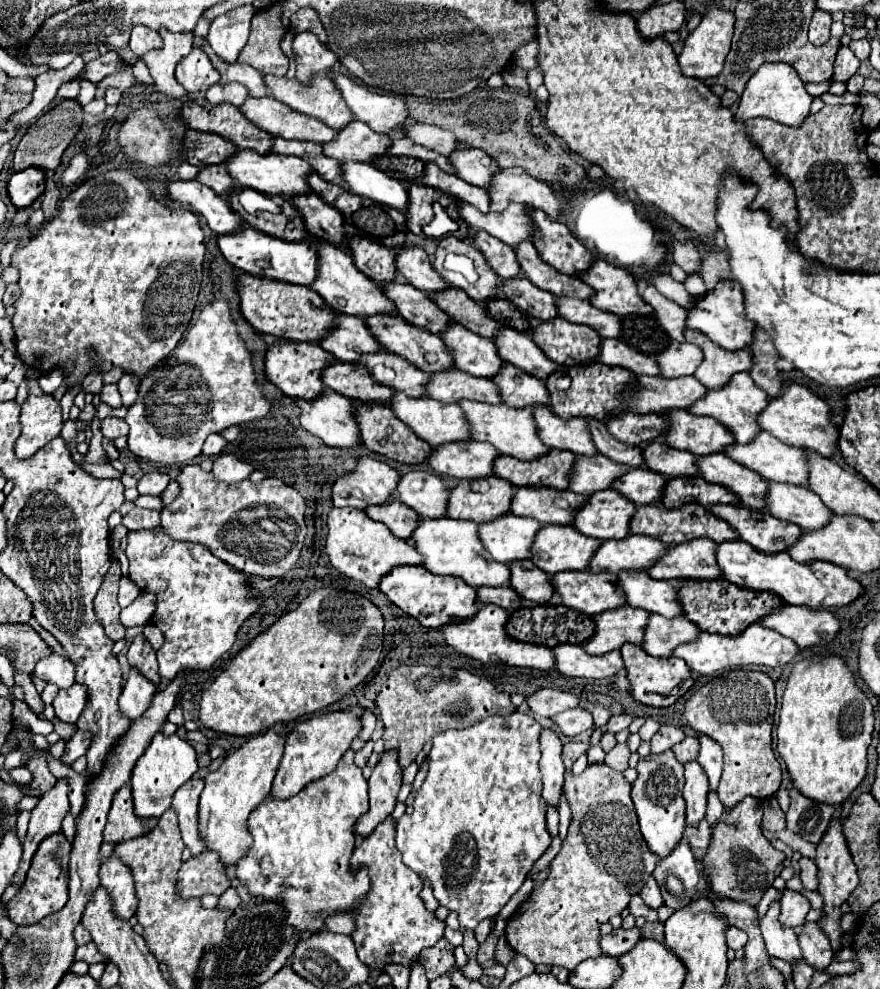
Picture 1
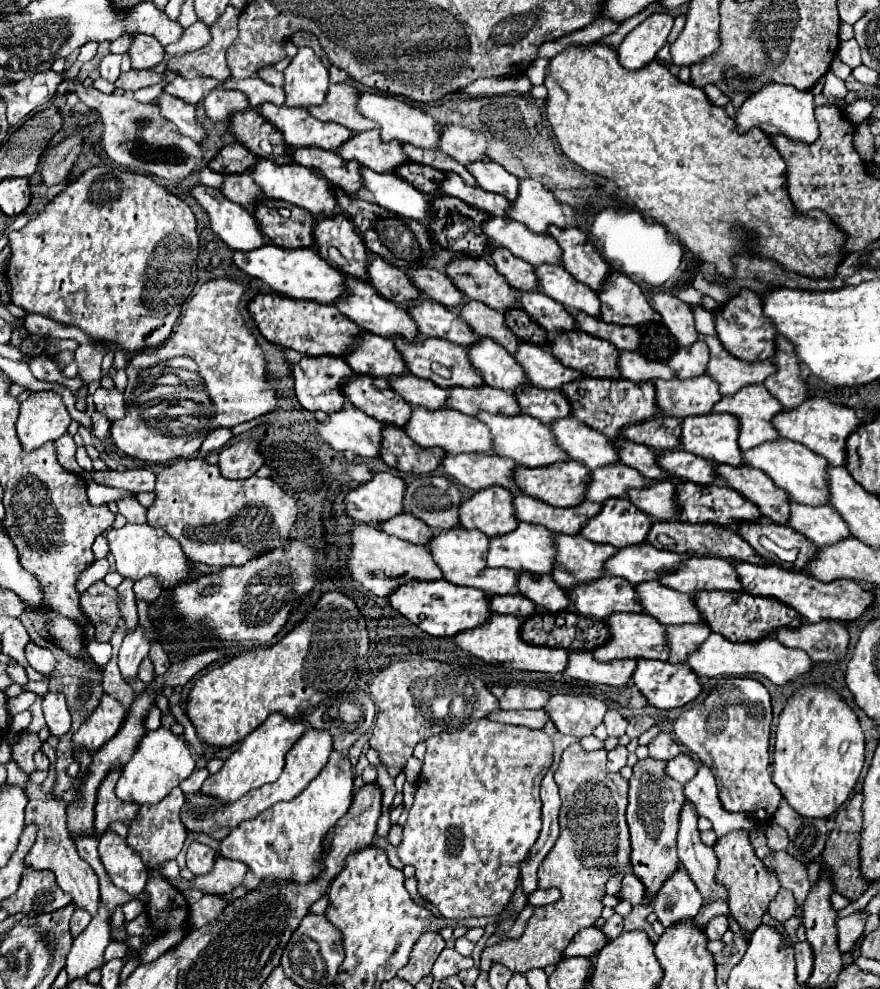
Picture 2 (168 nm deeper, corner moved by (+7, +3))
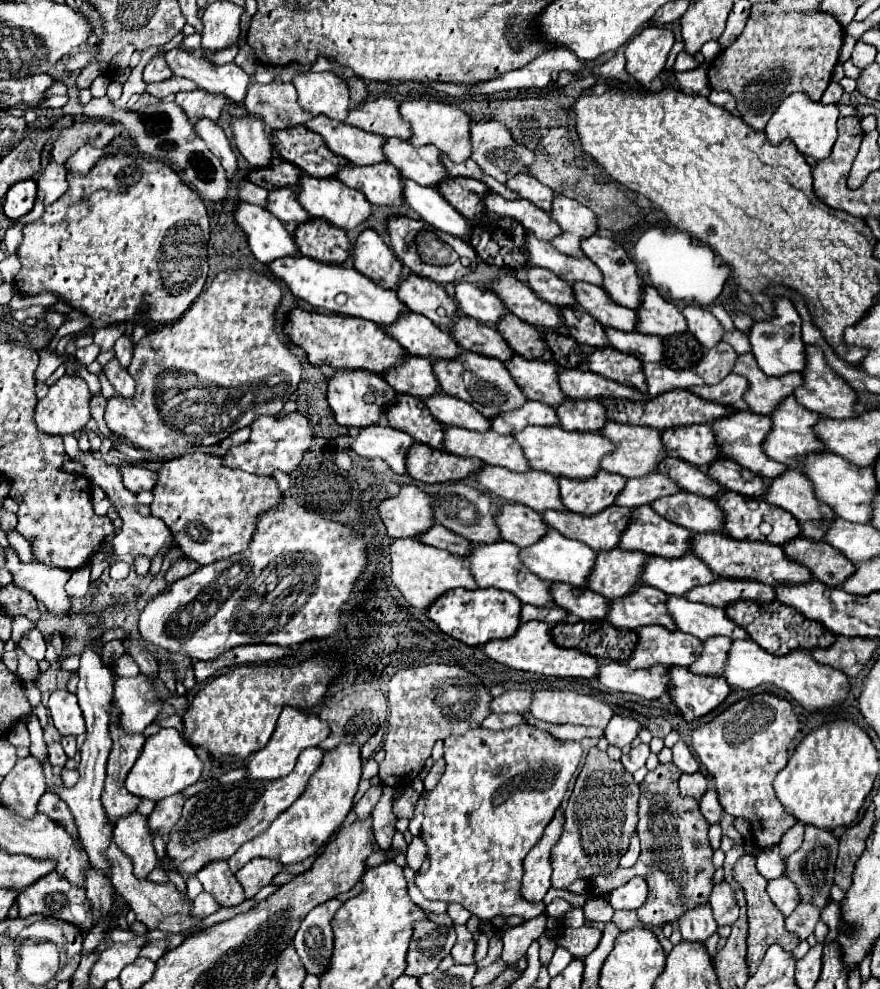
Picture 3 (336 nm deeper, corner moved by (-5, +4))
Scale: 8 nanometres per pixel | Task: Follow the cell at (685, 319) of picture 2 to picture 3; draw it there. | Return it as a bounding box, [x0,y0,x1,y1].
[682,305,722,347]

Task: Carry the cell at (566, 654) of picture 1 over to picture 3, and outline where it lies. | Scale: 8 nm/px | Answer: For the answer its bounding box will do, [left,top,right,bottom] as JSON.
[598,661,668,699]

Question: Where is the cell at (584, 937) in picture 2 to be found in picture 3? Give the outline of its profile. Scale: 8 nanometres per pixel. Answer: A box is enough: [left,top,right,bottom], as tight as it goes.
[558,927,602,957]

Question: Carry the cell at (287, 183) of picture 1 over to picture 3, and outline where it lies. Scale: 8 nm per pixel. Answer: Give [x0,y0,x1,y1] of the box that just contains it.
[296,175,372,229]

